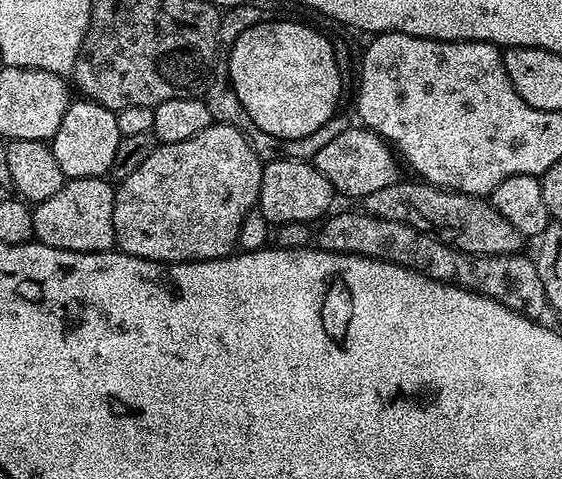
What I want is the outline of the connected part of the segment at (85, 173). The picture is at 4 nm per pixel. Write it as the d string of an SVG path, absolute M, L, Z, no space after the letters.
M84 97L70 102L63 117L63 125L55 132L51 146L59 169L63 169L66 180L100 179L109 175L111 161L115 161L115 149L119 149L122 135L119 133L117 112L108 111L103 105Z

